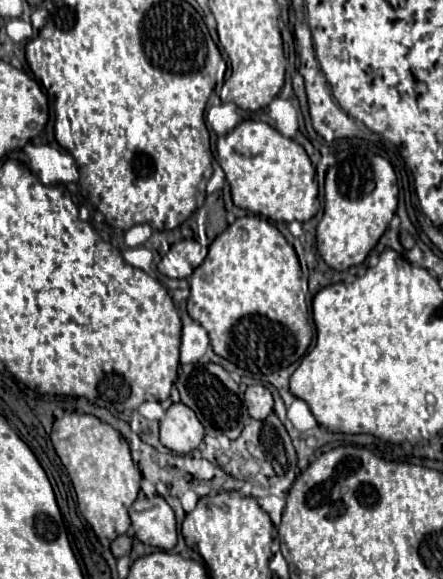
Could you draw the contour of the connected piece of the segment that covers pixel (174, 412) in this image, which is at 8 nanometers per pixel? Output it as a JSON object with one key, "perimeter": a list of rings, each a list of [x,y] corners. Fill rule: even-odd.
{"perimeter":[[[173,403],[161,421],[161,443],[175,453],[191,453],[203,441],[203,425],[193,409],[183,403]]]}

